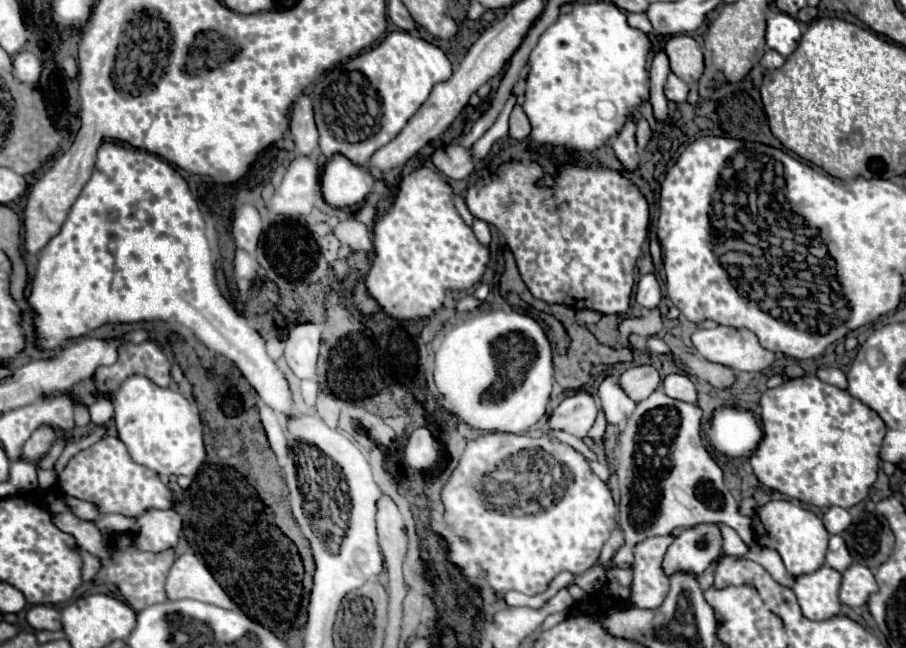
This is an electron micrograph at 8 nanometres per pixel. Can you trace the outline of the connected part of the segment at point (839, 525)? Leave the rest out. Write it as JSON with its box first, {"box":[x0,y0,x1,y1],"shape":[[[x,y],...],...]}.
{"box":[823,508,851,534],"shape":[[[829,508],[823,514],[823,524],[829,534],[841,534],[851,524],[851,516],[845,508]]]}

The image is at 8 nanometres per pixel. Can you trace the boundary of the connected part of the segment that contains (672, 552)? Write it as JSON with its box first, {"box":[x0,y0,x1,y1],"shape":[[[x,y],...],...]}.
{"box":[663,524,721,578],"shape":[[[699,524],[695,528],[687,528],[667,548],[667,554],[663,558],[663,572],[667,576],[685,572],[699,578],[717,558],[721,544],[721,532],[713,524]]]}

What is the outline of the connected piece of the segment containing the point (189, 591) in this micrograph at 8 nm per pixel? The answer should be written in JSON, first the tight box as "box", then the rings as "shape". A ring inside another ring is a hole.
{"box":[165,552,235,608],"shape":[[[185,552],[175,560],[175,564],[169,570],[165,590],[169,600],[193,598],[221,608],[235,606],[231,598],[225,594],[225,590],[217,584],[217,580],[211,576],[211,572],[199,562],[199,558],[193,552]]]}

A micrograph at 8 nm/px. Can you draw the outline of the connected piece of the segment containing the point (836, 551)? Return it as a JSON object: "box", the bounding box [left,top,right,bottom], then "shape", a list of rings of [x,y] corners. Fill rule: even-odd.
{"box":[827,536,853,572],"shape":[[[831,536],[829,538],[829,550],[827,550],[827,566],[835,568],[837,572],[843,572],[851,562],[853,562],[853,558],[851,558],[843,538]]]}

